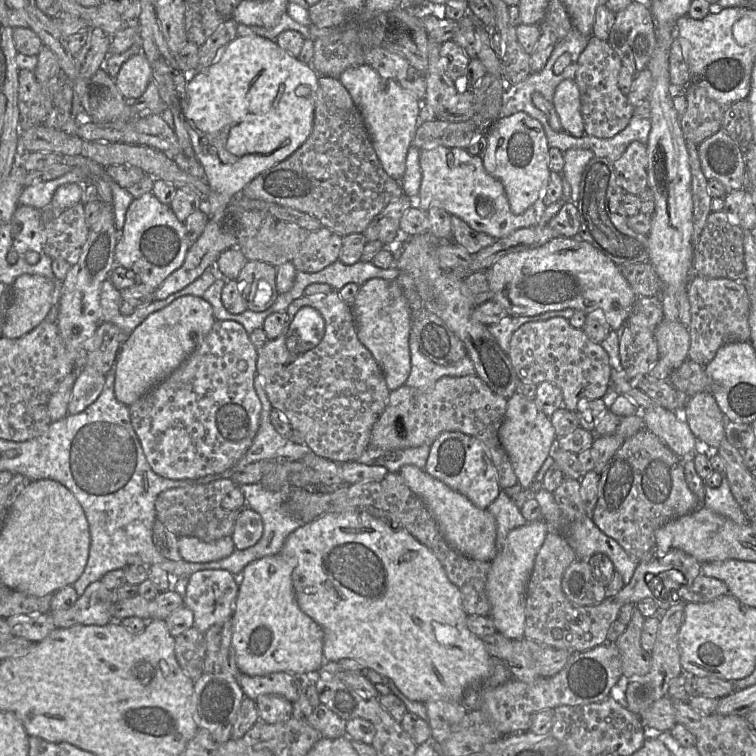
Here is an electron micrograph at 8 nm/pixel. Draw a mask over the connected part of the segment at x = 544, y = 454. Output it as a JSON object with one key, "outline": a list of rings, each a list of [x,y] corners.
{"outline":[[[517,392],[508,399],[505,416],[499,429],[499,440],[523,489],[529,489],[534,482],[545,459],[552,454],[556,439],[550,418],[541,411],[535,399],[528,399]]]}

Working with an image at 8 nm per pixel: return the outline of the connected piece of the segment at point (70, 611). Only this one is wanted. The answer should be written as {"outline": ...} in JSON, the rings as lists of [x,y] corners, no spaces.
{"outline":[[[102,582],[88,585],[75,604],[66,610],[50,611],[56,628],[74,625],[106,625],[113,621],[113,591]]]}

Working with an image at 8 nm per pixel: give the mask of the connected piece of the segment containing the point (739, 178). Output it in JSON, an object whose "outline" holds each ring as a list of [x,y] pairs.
{"outline":[[[724,130],[705,139],[697,151],[707,180],[718,180],[727,193],[743,189],[744,151]]]}

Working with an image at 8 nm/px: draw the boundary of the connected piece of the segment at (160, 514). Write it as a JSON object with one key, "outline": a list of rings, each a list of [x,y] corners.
{"outline":[[[219,479],[207,484],[163,491],[155,500],[156,519],[178,537],[191,536],[212,542],[225,536],[232,536],[242,509],[227,510],[221,506],[221,502],[224,494],[236,486],[231,479]]]}

